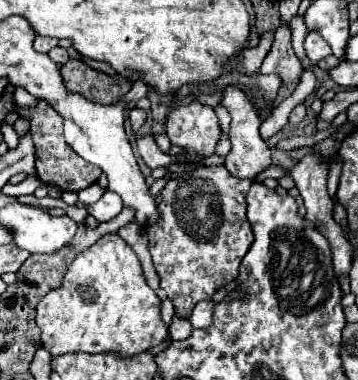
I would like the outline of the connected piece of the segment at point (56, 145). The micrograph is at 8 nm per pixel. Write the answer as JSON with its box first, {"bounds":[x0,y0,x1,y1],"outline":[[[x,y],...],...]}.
{"bounds":[18,102,100,192],"outline":[[[38,102],[38,108],[32,108],[32,110],[22,108],[22,110],[18,110],[18,114],[22,118],[30,118],[30,132],[32,132],[34,146],[36,146],[36,172],[44,184],[58,186],[62,192],[66,192],[66,190],[80,192],[86,186],[96,182],[96,178],[100,176],[100,168],[82,160],[66,144],[64,134],[62,134],[62,118],[58,118],[58,112],[54,112],[52,106],[48,106],[46,102]]]}

